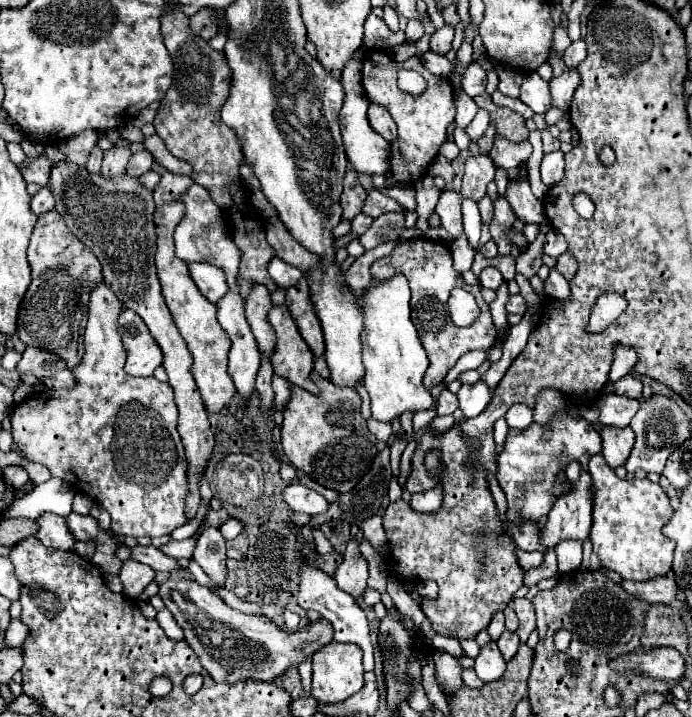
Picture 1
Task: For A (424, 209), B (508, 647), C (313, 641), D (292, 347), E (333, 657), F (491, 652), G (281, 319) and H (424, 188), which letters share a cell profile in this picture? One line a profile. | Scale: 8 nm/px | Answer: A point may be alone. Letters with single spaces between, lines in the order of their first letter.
A H
B
C
D G
E
F

